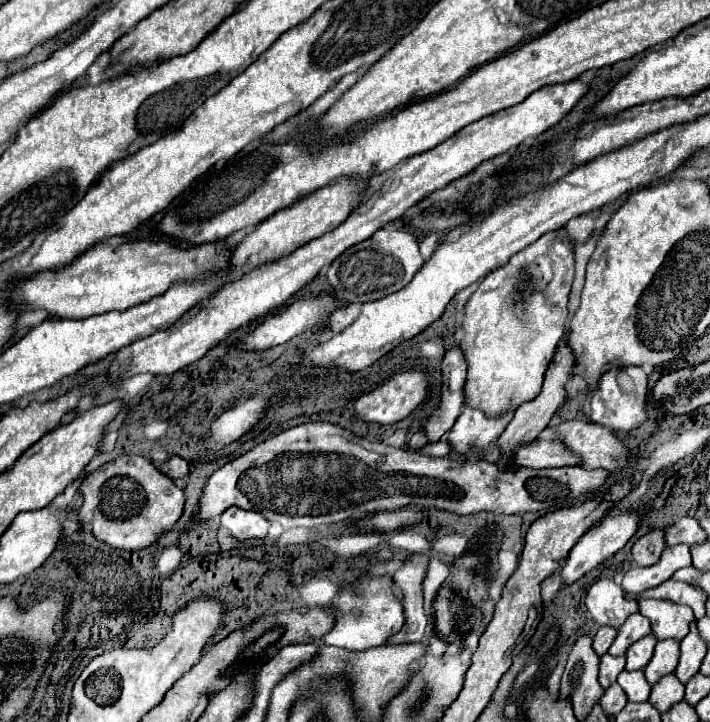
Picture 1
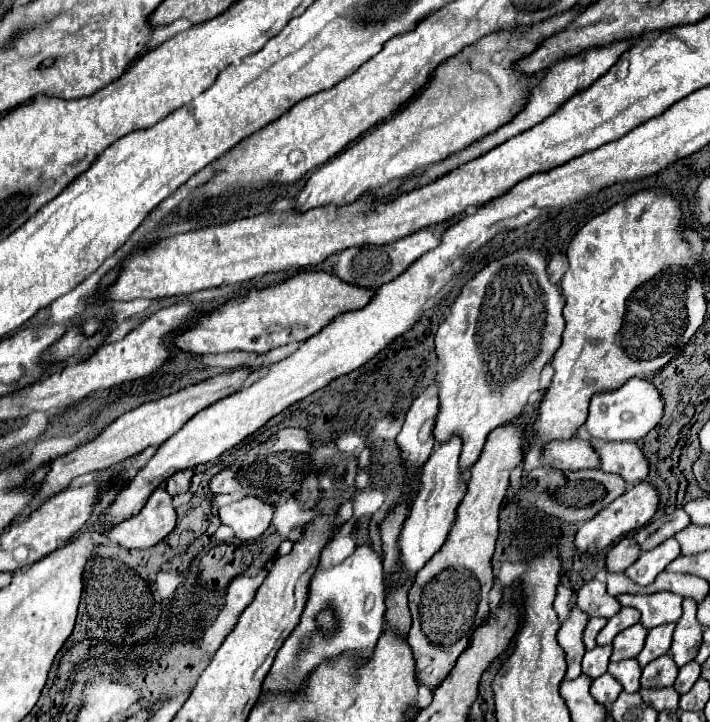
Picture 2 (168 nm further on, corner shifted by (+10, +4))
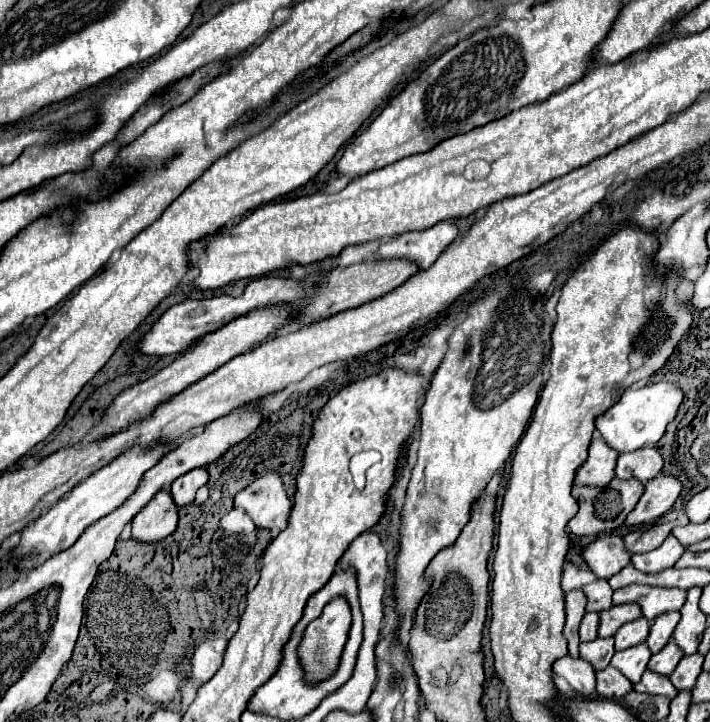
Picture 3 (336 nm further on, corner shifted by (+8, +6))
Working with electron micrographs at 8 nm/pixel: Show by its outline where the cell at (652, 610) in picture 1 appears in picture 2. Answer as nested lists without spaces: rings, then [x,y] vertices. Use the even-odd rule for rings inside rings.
[[[657,592],[649,596],[641,594],[621,594],[617,600],[623,606],[637,608],[641,612],[641,624],[651,630],[661,624],[671,624],[681,618],[681,602],[683,598],[673,592]]]

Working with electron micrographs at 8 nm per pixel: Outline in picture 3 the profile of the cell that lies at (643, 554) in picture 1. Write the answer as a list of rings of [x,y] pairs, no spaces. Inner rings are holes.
[[[605,534],[593,540],[583,550],[583,560],[591,568],[591,572],[601,580],[609,580],[613,574],[631,564],[631,556],[627,554],[623,540],[613,534]]]

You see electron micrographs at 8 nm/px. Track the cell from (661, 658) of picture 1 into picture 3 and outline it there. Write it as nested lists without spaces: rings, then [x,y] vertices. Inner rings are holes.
[[[665,612],[653,620],[647,636],[647,646],[651,652],[659,652],[669,642],[679,618],[681,618],[679,612],[669,612],[669,614]]]

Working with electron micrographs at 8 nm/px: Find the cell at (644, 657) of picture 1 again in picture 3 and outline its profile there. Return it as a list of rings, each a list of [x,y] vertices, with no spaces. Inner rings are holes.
[[[637,618],[629,624],[623,624],[617,632],[615,632],[615,650],[625,650],[631,648],[635,644],[645,642],[649,634],[649,620],[647,618]]]

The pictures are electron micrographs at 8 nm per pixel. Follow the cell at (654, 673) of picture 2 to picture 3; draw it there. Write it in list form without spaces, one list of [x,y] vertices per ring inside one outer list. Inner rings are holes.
[[[669,640],[661,652],[657,652],[657,654],[651,656],[647,668],[649,668],[649,670],[655,670],[657,674],[669,676],[669,674],[675,670],[675,666],[679,664],[679,660],[681,660],[683,656],[685,656],[685,654],[683,654],[683,650],[675,644],[675,640]]]

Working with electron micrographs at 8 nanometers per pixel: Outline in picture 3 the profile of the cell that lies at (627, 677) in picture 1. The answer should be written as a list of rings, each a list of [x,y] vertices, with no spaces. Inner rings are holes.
[[[637,644],[631,646],[627,650],[615,652],[611,666],[615,666],[617,670],[621,670],[633,684],[637,684],[641,680],[641,674],[647,670],[647,662],[651,658],[651,652],[647,648],[647,644]]]

